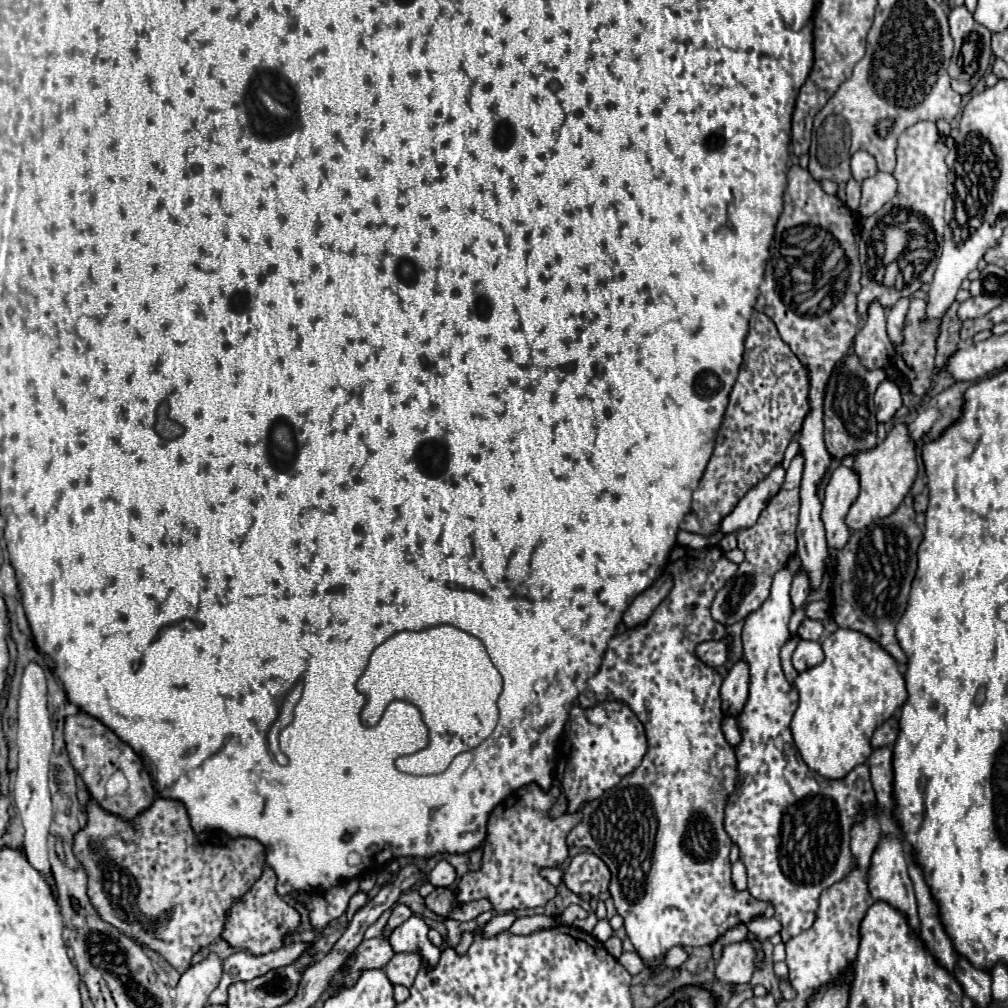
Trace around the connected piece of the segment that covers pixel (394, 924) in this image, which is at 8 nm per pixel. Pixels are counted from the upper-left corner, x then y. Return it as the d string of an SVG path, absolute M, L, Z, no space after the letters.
M396 904L396 906L392 908L392 914L390 914L390 918L388 918L384 930L382 930L382 932L384 932L384 938L388 938L388 936L394 932L394 928L398 928L398 926L400 926L402 922L406 922L410 916L412 916L412 912L410 912L408 906Z

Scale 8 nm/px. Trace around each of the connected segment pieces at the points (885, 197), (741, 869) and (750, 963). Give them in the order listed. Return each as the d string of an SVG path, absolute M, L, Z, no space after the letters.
M876 172L872 178L862 182L860 216L868 218L878 212L896 194L896 178L888 172Z
M736 860L732 864L732 880L738 890L746 890L746 866L742 860Z
M734 942L722 948L722 958L718 962L716 974L724 982L740 982L746 984L754 972L756 948L748 942Z

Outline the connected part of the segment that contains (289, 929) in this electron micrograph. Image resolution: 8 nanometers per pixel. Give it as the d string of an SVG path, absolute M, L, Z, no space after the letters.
M266 866L260 880L246 892L246 896L234 900L232 908L226 914L222 938L228 942L230 948L244 948L254 956L260 956L266 954L266 944L268 952L278 950L282 938L286 934L292 934L298 926L300 926L300 914L276 894L276 874L272 868Z

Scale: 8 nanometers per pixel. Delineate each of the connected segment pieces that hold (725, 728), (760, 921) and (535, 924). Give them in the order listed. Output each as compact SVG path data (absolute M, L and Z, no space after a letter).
M724 714L724 716L722 716L722 732L724 732L728 744L736 746L736 744L740 742L740 732L738 732L738 728L736 728L736 720L734 720L732 714Z
M758 916L756 920L748 922L746 926L748 926L748 930L750 930L756 938L760 938L760 940L772 938L772 936L778 934L780 928L782 928L782 924L780 924L776 918L766 918L766 916Z
M524 916L524 918L518 918L518 920L508 928L508 932L526 936L526 934L532 934L532 932L538 932L538 930L552 928L552 926L556 926L556 924L558 924L558 922L556 922L556 918L552 918L552 916Z

